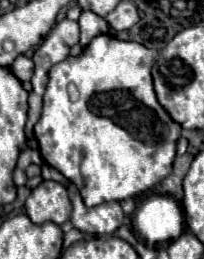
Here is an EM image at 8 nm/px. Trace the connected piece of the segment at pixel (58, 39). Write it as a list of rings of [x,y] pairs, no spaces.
[[[62,20],[58,22],[50,34],[44,38],[44,42],[36,48],[32,60],[34,60],[34,76],[32,76],[32,92],[28,98],[30,110],[28,110],[28,122],[26,122],[26,138],[32,140],[32,128],[36,124],[36,120],[40,118],[40,110],[42,110],[42,96],[46,90],[46,82],[48,82],[48,72],[54,64],[62,62],[68,58],[70,48],[74,44],[80,42],[80,28],[78,22],[72,20]]]

